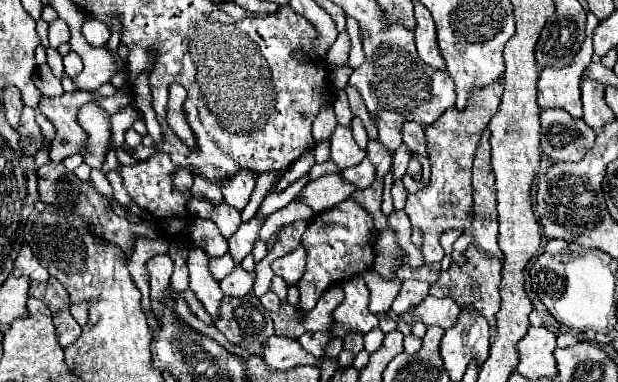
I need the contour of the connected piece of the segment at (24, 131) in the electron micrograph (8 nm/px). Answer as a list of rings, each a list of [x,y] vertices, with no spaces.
[[[25,107],[25,109],[23,109],[17,131],[19,131],[19,135],[21,135],[23,149],[25,149],[27,153],[35,155],[35,153],[41,149],[41,139],[43,139],[41,127],[39,127],[37,121],[35,121],[35,109],[31,109],[31,107]]]

